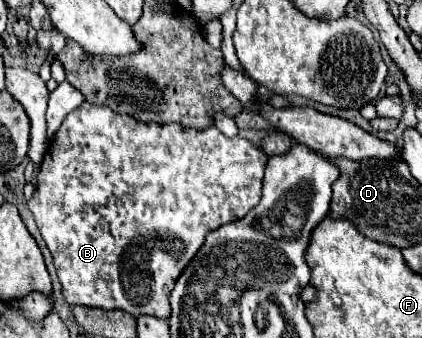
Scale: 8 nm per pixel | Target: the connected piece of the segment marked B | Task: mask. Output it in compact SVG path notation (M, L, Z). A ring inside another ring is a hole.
M82 103L78 109L66 115L64 123L54 135L54 141L50 143L44 161L38 171L38 185L34 197L28 201L28 207L36 219L36 225L42 233L42 239L46 241L52 257L54 267L62 283L64 299L70 305L86 305L86 307L100 307L100 309L122 309L134 317L138 315L154 315L160 319L168 319L170 307L168 307L168 295L174 287L174 281L180 277L182 269L188 265L188 261L196 255L196 251L202 247L204 237L208 231L214 231L230 221L242 219L252 207L258 205L262 195L262 177L268 163L268 155L262 151L262 147L254 145L252 141L244 137L226 137L216 127L210 127L206 131L200 129L186 129L178 123L140 123L130 115L120 115L110 111L108 107L98 107L92 103Z

